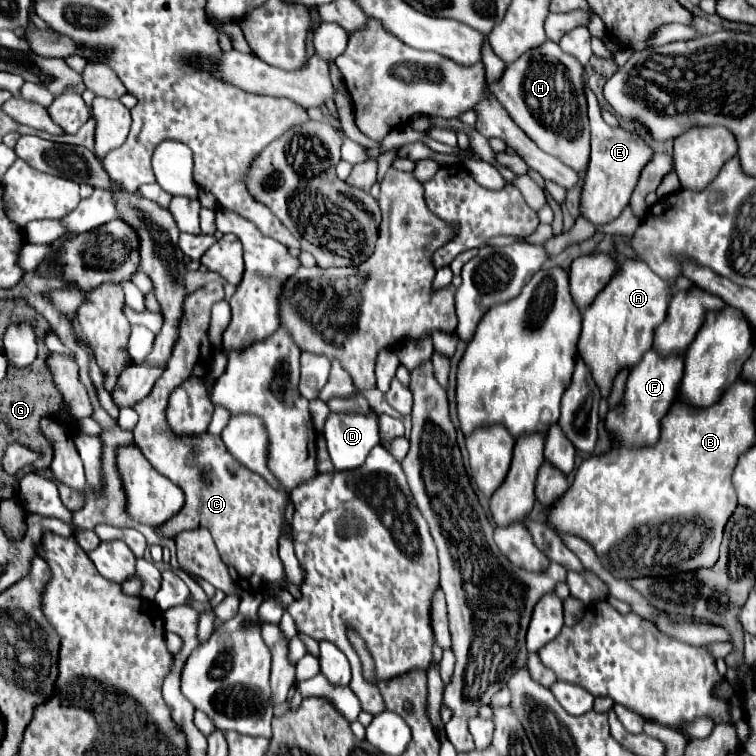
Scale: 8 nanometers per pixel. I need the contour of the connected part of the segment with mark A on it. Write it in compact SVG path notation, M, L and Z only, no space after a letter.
M626 259L610 285L598 293L582 313L582 335L578 351L602 397L608 397L612 383L622 369L632 369L654 345L654 331L664 321L670 303L666 281L662 281L644 261Z

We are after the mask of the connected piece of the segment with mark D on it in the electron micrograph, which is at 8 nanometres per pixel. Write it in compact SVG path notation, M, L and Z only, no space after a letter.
M330 413L324 425L328 453L336 471L352 471L364 465L368 453L378 445L376 413Z

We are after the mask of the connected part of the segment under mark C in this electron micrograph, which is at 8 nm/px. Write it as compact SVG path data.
M212 281L186 297L182 333L178 337L178 345L174 345L170 365L156 381L150 395L146 395L142 401L138 401L132 407L140 417L134 429L134 443L158 473L166 475L172 483L178 483L178 487L186 493L184 509L174 519L170 519L168 525L158 527L160 535L174 537L174 533L182 529L206 527L212 533L212 539L218 547L222 561L234 571L236 583L244 585L244 589L260 591L268 583L274 581L284 583L284 567L278 557L278 537L286 507L286 495L282 491L272 489L258 473L238 463L228 453L220 437L210 433L204 433L204 437L176 435L168 427L168 423L162 421L166 419L170 393L182 381L186 381L196 373L198 363L204 367L204 373L208 371L208 363L212 362L213 356L212 345L208 339L210 309L216 301L222 299L224 299L224 289L222 283L218 281Z

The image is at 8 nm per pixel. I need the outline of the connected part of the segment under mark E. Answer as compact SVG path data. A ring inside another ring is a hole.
M586 87L586 97L588 97L588 117L592 127L592 159L590 159L590 167L582 187L580 209L586 219L594 223L608 223L618 219L624 207L630 203L640 171L652 159L654 151L650 145L646 145L646 141L640 135L630 133L622 127L606 125L604 119L600 117L600 109L596 107L596 97L588 87Z

